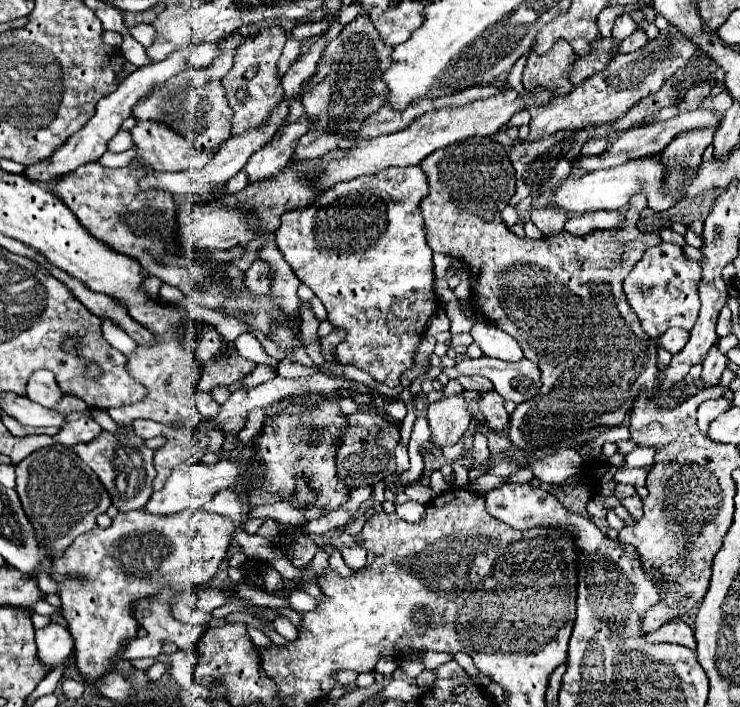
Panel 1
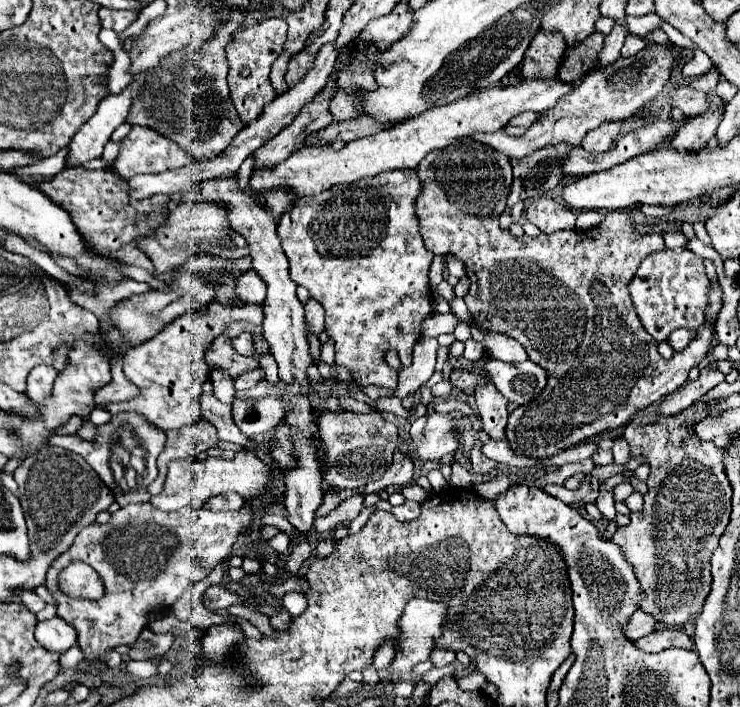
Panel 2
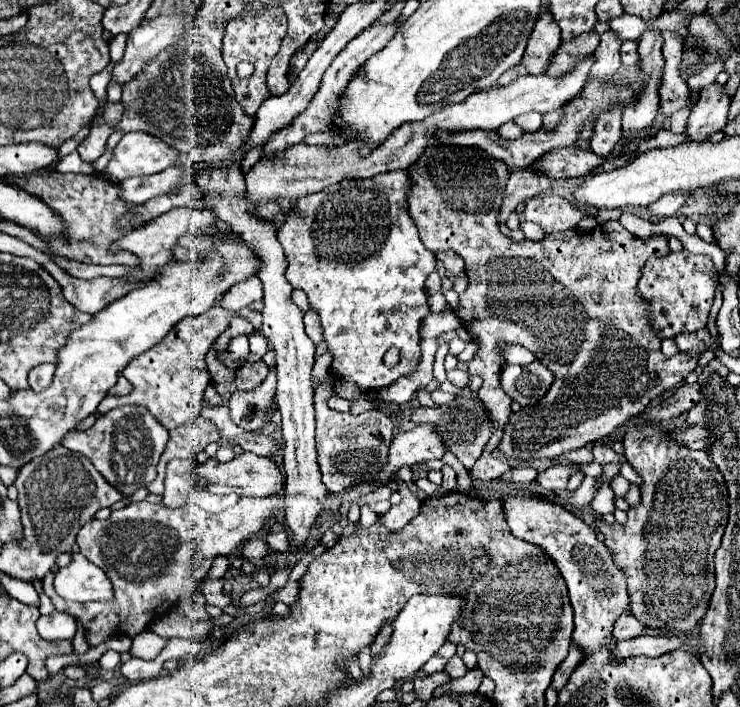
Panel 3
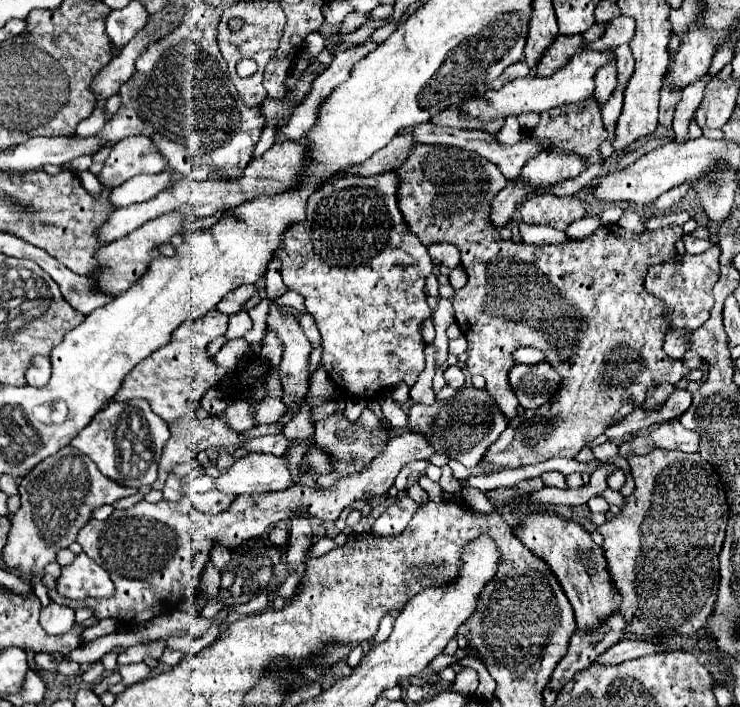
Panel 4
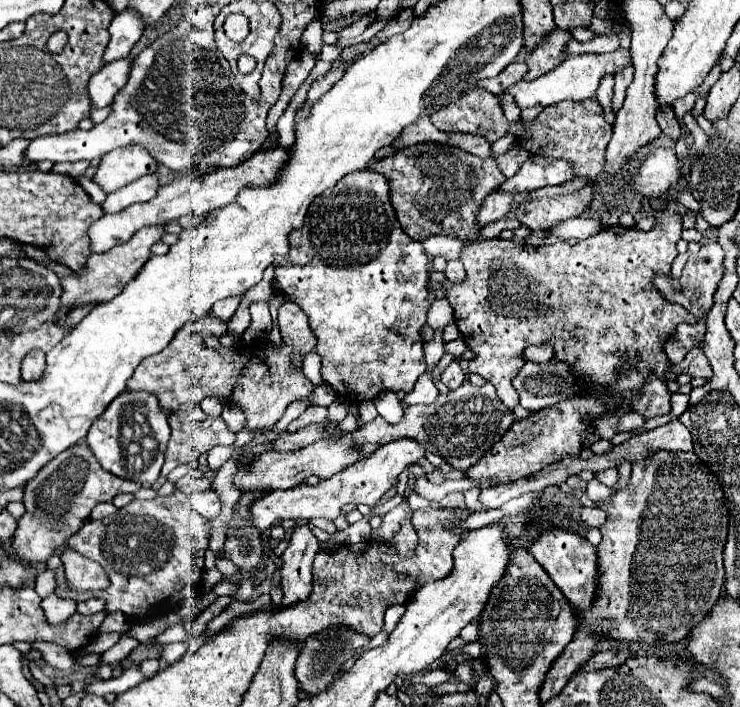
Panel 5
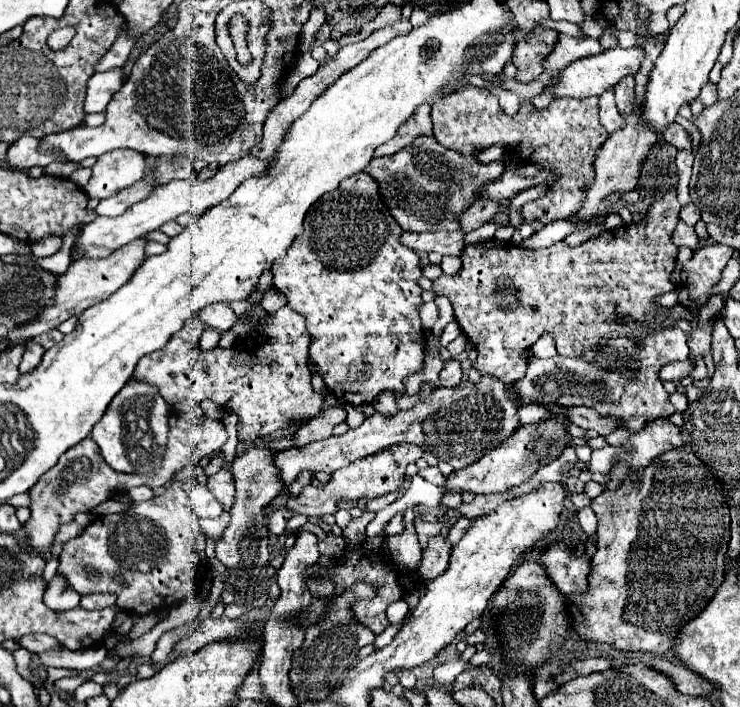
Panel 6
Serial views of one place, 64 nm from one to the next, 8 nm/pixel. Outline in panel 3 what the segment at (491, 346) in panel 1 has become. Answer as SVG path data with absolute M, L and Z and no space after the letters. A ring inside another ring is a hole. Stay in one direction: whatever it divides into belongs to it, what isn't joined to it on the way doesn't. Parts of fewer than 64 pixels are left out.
M504 346L502 354L508 362L514 362L514 364L528 364L536 360L536 354L524 346Z

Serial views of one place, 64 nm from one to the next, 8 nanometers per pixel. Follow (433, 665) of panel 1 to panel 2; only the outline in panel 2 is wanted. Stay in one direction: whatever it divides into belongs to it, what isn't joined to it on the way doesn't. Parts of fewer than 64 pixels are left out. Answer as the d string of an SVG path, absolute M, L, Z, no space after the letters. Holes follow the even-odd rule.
M446 648L444 650L434 650L430 654L430 660L434 662L434 666L446 666L446 664L456 660L456 654L452 650L446 650Z

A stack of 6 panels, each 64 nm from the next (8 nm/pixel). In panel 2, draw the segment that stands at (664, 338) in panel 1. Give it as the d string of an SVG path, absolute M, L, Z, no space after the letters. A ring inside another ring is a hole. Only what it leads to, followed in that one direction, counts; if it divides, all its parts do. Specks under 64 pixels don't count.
M674 330L668 338L668 344L674 350L684 350L694 338L696 338L696 332L692 332L692 330Z

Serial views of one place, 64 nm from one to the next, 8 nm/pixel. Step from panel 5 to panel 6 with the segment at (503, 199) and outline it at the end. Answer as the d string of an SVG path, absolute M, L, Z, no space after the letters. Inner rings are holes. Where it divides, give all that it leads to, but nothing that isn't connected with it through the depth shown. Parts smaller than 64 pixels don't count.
M476 200L472 204L472 208L468 208L468 212L464 212L460 216L460 228L462 232L472 232L478 226L486 224L496 212L502 210L502 204L498 200Z

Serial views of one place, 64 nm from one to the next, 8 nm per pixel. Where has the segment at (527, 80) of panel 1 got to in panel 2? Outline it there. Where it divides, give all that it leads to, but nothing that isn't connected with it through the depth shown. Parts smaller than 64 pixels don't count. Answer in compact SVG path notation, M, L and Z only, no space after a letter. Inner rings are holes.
M540 32L532 38L528 46L528 56L524 56L522 76L524 78L558 78L556 72L566 52L566 42L560 32Z

